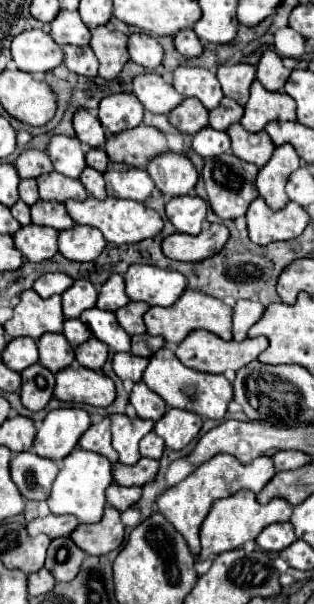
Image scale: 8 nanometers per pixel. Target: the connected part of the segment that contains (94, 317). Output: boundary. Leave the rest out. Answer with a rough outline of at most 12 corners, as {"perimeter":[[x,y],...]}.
{"perimeter":[[93,307],[79,319],[113,351],[129,351],[131,337],[113,313]]}

